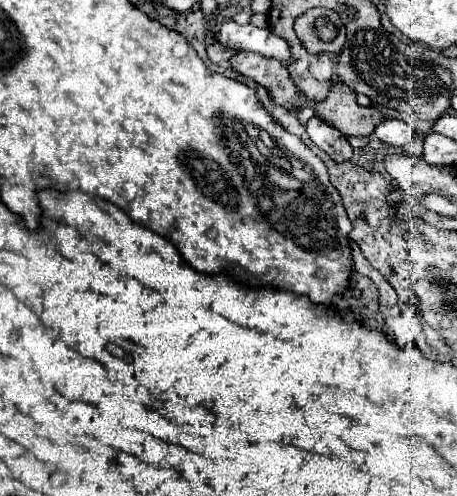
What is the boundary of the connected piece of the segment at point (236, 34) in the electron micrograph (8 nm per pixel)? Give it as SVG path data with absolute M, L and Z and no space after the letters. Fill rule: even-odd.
M224 21L218 31L218 41L224 47L254 51L262 57L280 61L284 67L292 65L292 53L286 39L274 35L270 29L256 29L252 25L238 25L234 21Z

